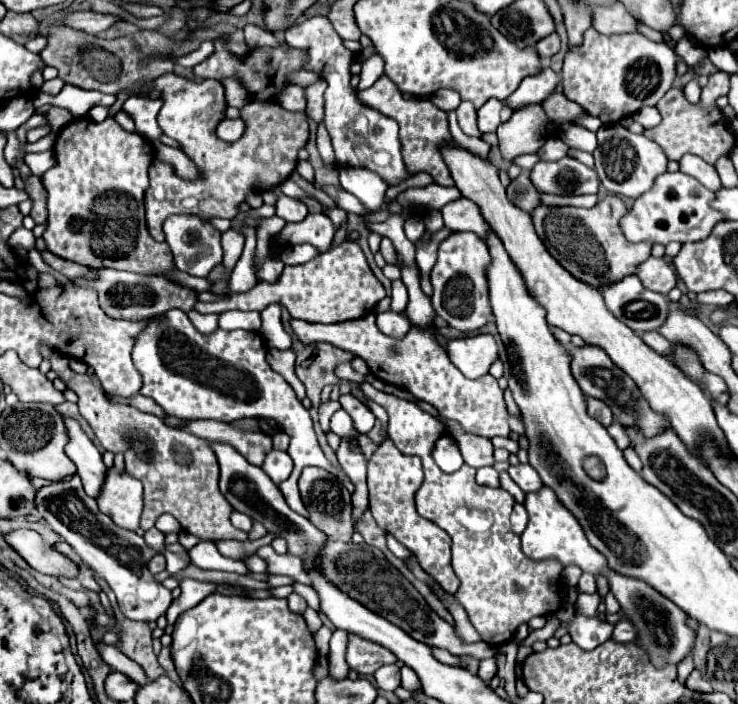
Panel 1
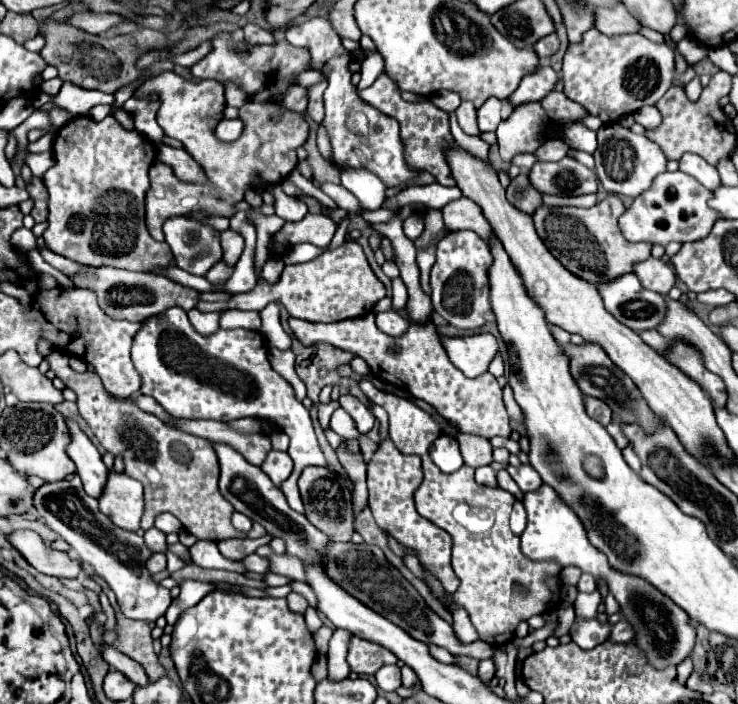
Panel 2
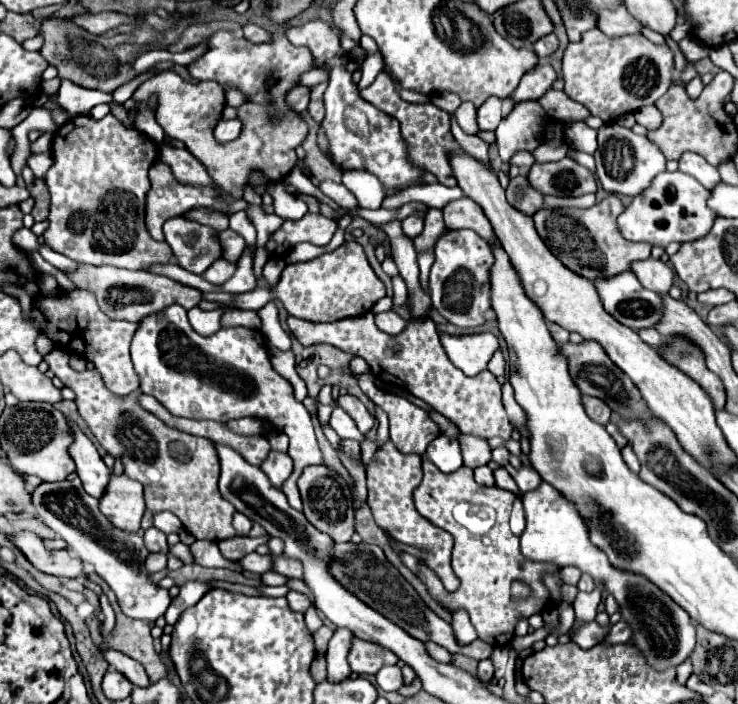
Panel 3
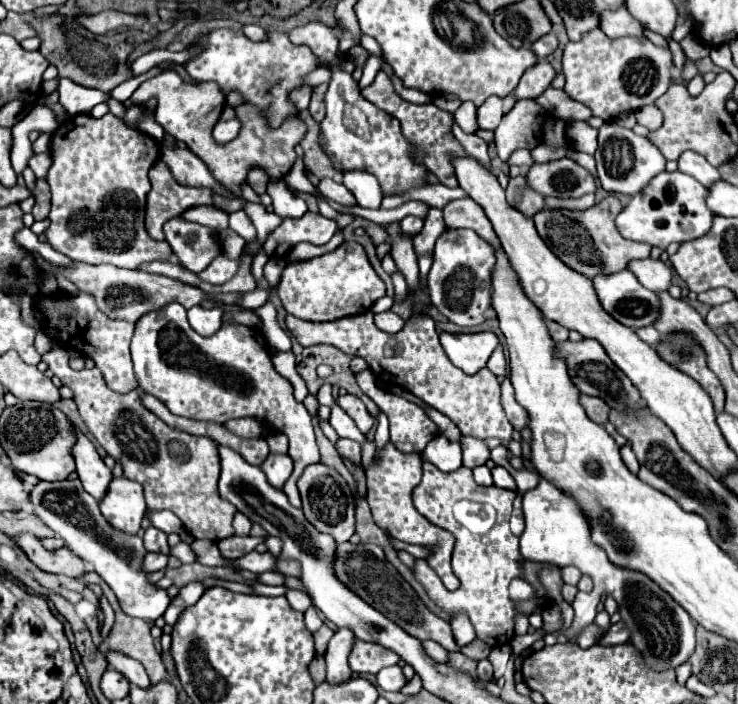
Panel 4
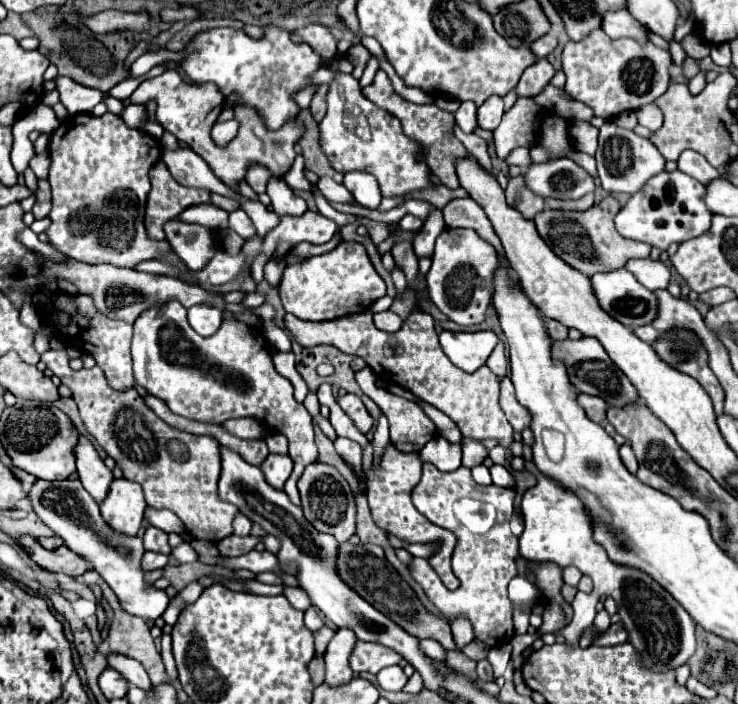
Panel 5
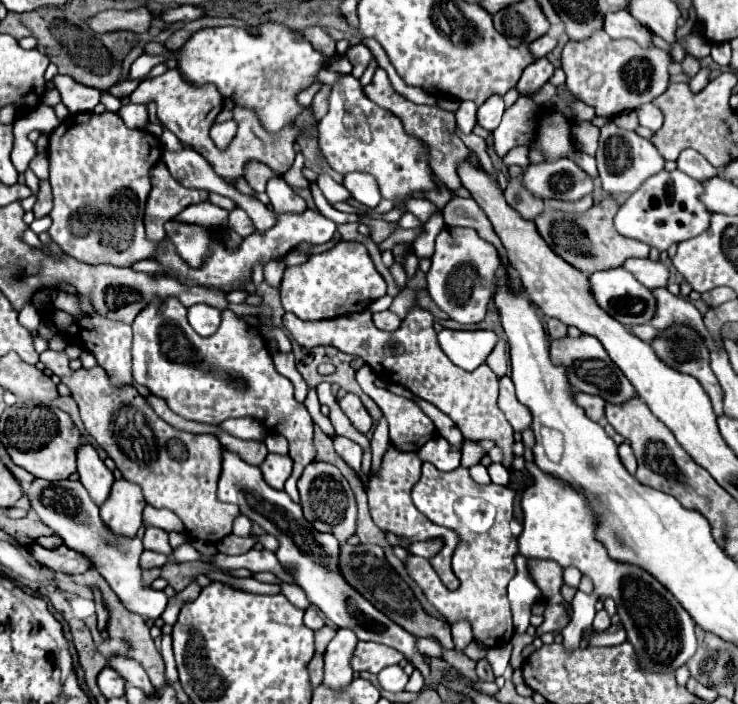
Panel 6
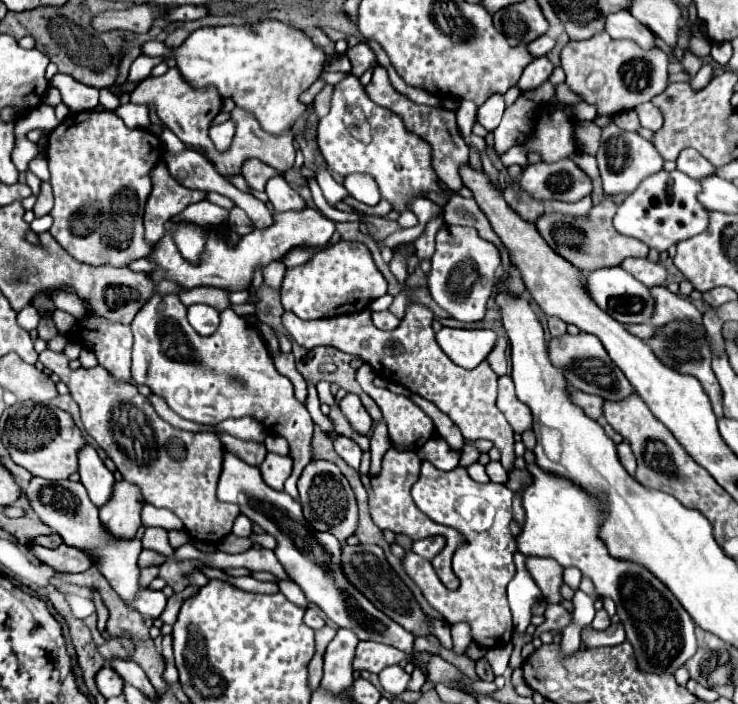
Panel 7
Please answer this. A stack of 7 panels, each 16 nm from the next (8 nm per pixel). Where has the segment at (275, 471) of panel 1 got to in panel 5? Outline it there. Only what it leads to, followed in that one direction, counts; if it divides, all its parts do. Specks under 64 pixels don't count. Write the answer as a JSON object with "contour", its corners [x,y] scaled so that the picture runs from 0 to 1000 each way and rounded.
{"contour":[[[363,645],[363,651],[355,656],[352,668],[358,670],[358,679],[369,693],[382,696],[385,685],[390,682],[390,676],[396,670],[396,651],[382,648],[382,645]]]}

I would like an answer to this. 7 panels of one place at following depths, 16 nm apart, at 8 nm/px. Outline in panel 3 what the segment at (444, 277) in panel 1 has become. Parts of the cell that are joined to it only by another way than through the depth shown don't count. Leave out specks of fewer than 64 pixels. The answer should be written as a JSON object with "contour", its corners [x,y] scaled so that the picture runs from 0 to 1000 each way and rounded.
{"contour":[[[604,327],[588,352],[588,375],[583,384],[583,423],[585,435],[612,460],[623,466],[642,466],[659,455],[659,443],[664,440],[664,384],[669,378],[667,349],[653,341],[642,327]]]}

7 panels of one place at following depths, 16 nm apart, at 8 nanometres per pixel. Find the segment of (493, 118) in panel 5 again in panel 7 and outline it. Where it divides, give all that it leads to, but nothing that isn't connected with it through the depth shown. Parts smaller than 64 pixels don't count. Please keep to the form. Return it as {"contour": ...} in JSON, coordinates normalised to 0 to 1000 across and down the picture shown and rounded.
{"contour":[[[667,134],[659,148],[653,148],[648,153],[648,173],[661,185],[672,185],[672,179],[678,176],[678,168],[680,168],[680,159],[683,159],[683,136],[680,134]]]}

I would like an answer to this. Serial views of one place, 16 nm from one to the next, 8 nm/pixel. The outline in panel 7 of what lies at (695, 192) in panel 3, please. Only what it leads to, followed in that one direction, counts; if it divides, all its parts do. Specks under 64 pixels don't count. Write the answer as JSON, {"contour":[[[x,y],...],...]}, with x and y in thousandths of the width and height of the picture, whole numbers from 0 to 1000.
{"contour":[[[894,241],[870,256],[867,264],[856,276],[851,276],[843,290],[837,290],[832,324],[846,335],[864,338],[881,352],[900,358],[911,347],[943,335],[959,324],[959,304],[957,295],[943,281],[946,273],[949,273],[946,256],[924,247],[921,241],[913,244]]]}

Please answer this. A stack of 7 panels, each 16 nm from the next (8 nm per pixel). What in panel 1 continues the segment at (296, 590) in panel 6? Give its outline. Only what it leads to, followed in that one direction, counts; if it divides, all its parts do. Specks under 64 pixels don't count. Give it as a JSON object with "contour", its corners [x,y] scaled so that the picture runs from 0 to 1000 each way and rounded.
{"contour":[[[396,841],[390,849],[390,858],[393,858],[393,864],[396,864],[396,869],[404,869],[404,872],[412,872],[412,866],[417,864],[417,858],[415,858],[415,852],[407,847],[407,844],[401,844],[401,841]]]}

